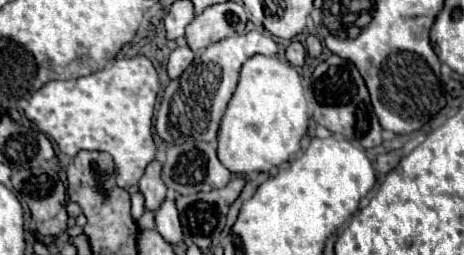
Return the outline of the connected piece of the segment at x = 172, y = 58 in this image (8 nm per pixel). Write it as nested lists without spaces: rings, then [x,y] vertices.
[[[179,45],[171,55],[169,55],[169,61],[167,61],[167,73],[171,79],[177,79],[193,61],[195,53],[187,47],[187,45]]]

